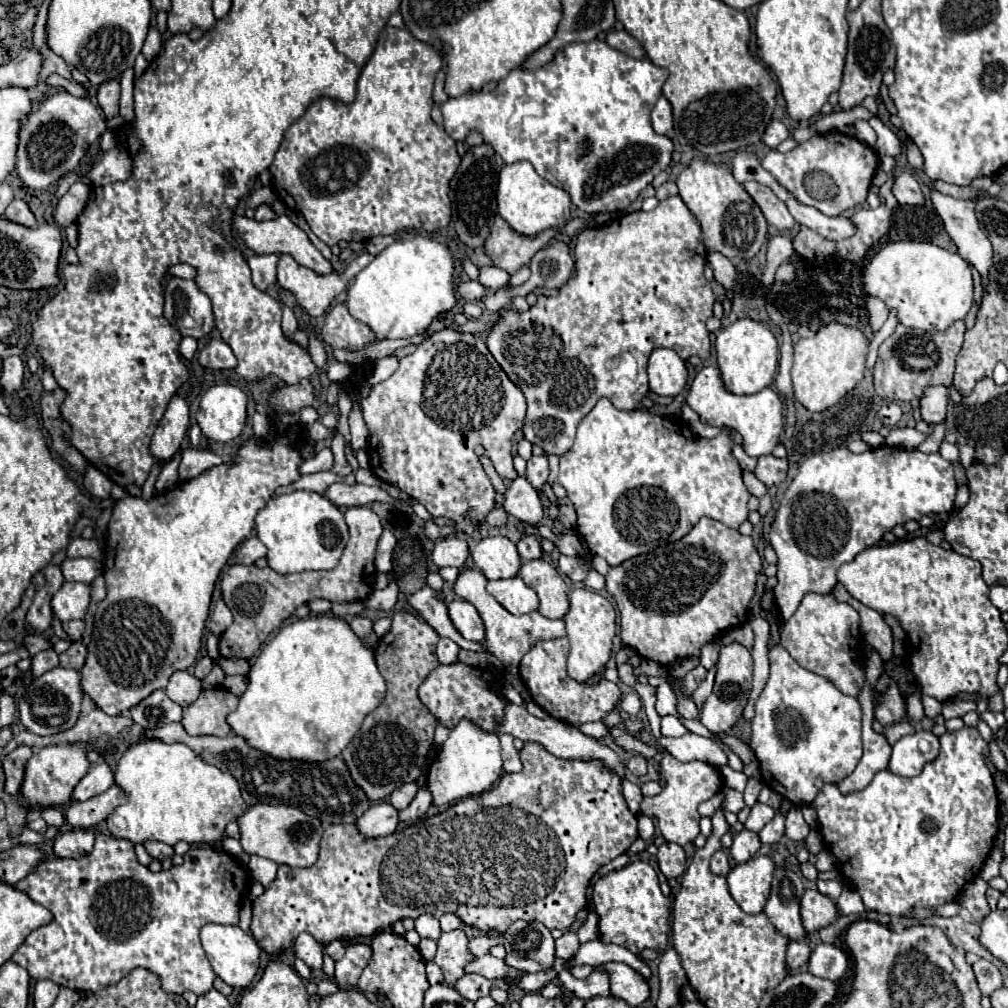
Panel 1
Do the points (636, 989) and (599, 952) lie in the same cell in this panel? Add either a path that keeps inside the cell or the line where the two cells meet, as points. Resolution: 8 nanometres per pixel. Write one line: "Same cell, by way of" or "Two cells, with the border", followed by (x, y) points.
Two cells, with the border (603, 965), (611, 961), (626, 963), (647, 979)

